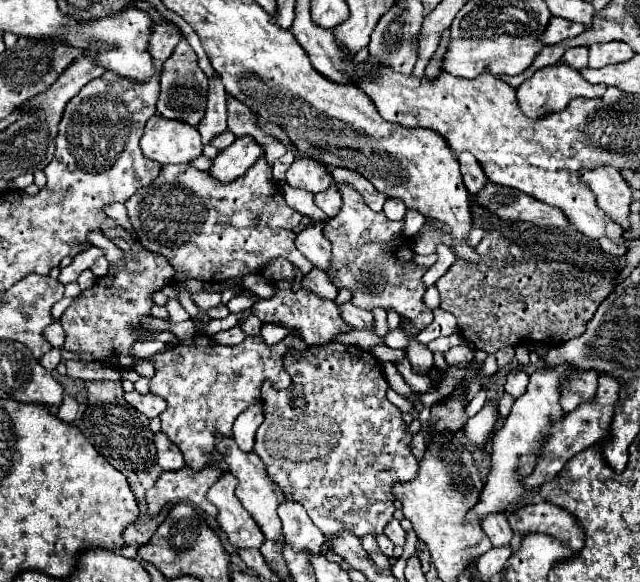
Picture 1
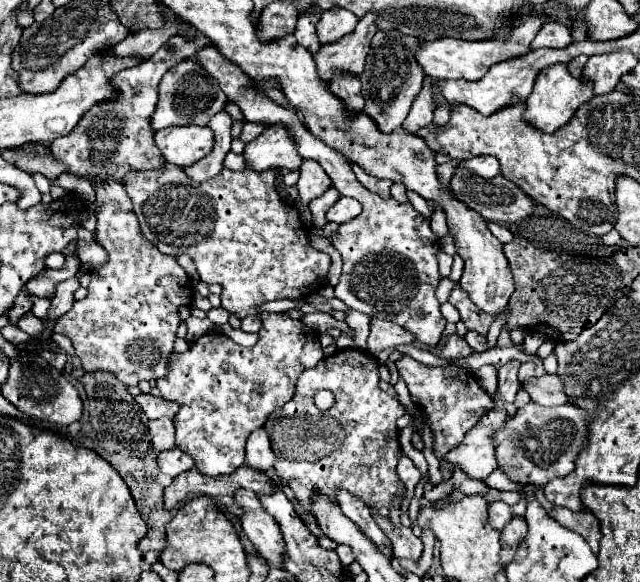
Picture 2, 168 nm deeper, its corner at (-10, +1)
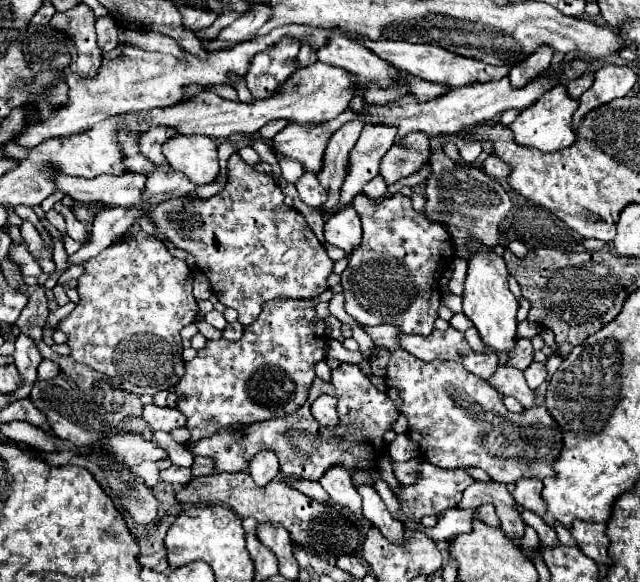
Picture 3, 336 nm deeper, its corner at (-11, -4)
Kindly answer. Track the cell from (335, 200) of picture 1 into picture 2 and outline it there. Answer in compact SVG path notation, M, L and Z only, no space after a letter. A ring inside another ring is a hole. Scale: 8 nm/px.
M340 197L328 211L328 221L336 221L336 223L344 223L352 217L356 217L358 213L362 211L360 203L356 199L350 199L350 197Z

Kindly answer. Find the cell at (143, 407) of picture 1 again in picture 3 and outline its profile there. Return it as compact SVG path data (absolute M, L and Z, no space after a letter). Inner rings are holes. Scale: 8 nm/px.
M155 404L143 408L143 418L153 430L163 430L163 432L171 432L175 428L185 426L185 416L179 410L175 410L175 408L159 408Z

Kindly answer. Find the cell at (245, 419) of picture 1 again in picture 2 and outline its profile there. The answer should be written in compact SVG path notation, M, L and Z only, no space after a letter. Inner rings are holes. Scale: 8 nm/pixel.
M260 427L258 431L252 431L246 443L246 465L258 471L272 471L274 465L274 453L270 449L270 439L266 435L266 429Z

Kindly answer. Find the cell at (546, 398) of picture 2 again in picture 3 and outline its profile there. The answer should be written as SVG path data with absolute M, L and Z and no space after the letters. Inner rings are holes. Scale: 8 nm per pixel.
M509 364L499 366L495 370L495 374L487 380L491 384L491 388L495 388L497 392L501 392L503 396L513 396L517 398L525 408L531 408L535 404L535 394L533 390L527 386L523 372L511 368Z

